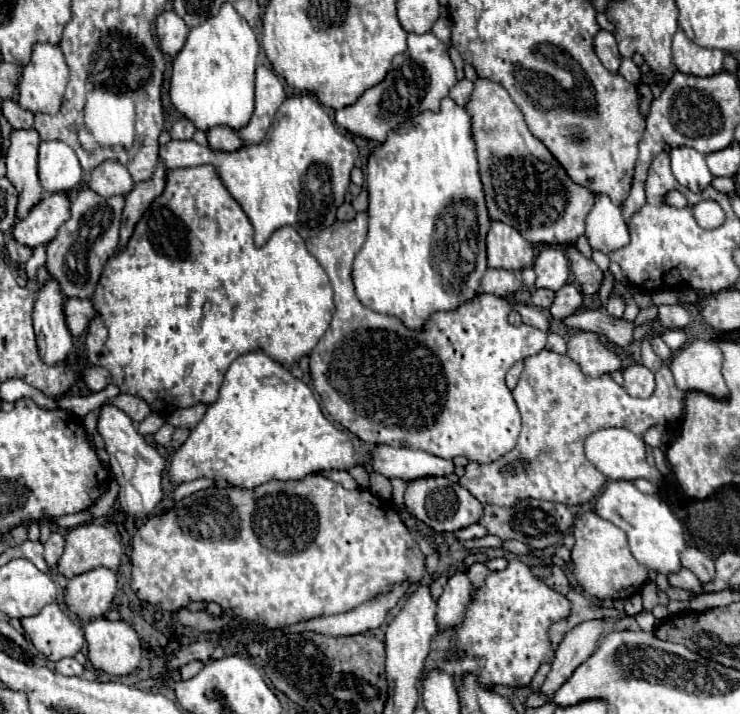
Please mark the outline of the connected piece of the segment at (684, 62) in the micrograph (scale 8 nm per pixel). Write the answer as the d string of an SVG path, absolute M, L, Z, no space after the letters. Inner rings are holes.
M678 29L672 41L672 57L678 71L706 77L722 71L724 51L700 47L694 41L690 41L682 29Z

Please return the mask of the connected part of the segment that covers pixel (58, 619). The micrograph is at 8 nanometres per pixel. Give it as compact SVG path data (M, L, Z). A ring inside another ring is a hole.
M56 601L48 603L40 615L22 619L22 627L32 645L52 661L74 657L84 647L82 627L76 627Z

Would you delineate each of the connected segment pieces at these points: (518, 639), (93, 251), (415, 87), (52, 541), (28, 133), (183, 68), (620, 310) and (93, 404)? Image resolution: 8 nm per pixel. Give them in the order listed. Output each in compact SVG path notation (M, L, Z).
M514 559L504 571L490 573L482 587L472 589L462 625L436 631L422 675L426 677L428 671L442 669L456 679L458 689L466 675L474 675L486 689L494 685L530 685L538 667L554 659L548 627L568 615L568 599L548 587L530 565Z
M82 189L70 207L70 219L58 229L56 237L48 243L48 273L62 283L62 291L68 297L92 297L100 271L104 263L116 253L118 249L118 229L120 217L124 209L124 197L100 197L92 189Z
M408 35L408 49L404 55L394 57L392 69L382 83L368 89L354 105L336 111L336 123L354 135L382 143L390 129L410 121L424 109L438 111L442 97L456 85L454 65L448 57L446 45L434 35Z
M52 533L48 537L48 541L44 543L44 547L46 547L44 559L46 559L48 567L54 569L56 563L58 563L58 559L60 559L60 555L62 555L62 551L64 551L64 537L60 533Z
M14 129L10 135L10 147L6 153L6 177L18 191L18 215L22 219L40 201L42 187L38 181L38 145L40 135L32 129Z
M224 3L218 15L190 29L186 45L172 65L170 101L182 113L190 115L198 129L214 125L242 129L254 111L254 71L258 59L258 39L252 27L238 15L232 3Z
M616 296L609 297L606 307L609 315L616 318L622 318L625 308L626 304L622 298Z
M108 385L106 391L100 391L100 393L90 393L90 395L84 395L84 397L74 397L74 395L66 395L58 401L58 407L60 409L66 409L78 417L84 417L88 411L100 407L106 399L112 399L120 393L120 389L116 385Z

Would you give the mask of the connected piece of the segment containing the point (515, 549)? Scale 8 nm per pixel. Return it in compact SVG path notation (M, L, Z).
M505 540L502 547L504 550L512 552L516 555L528 556L531 554L531 551L529 551L526 544L518 540Z

